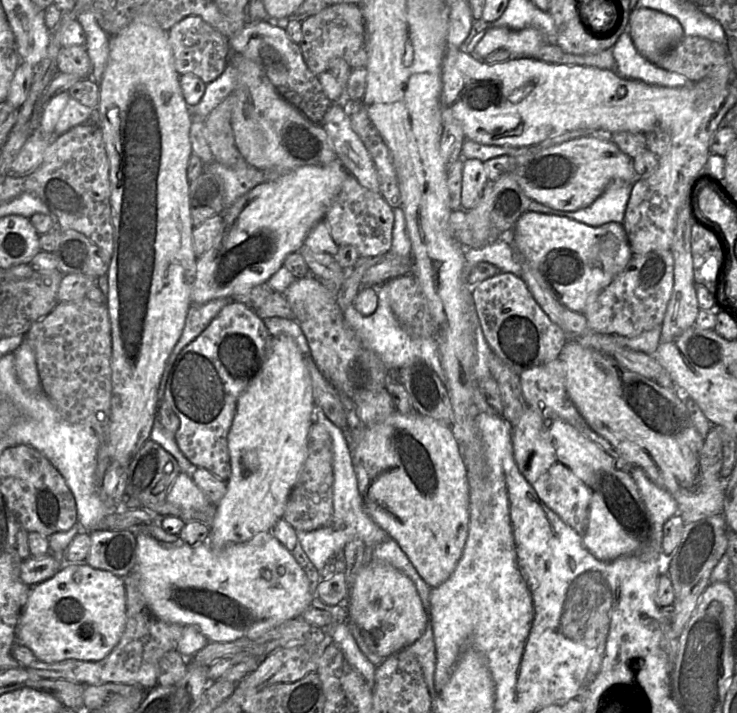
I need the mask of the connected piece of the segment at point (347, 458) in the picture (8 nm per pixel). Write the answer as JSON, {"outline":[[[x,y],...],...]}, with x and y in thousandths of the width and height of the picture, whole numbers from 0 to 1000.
{"outline":[[[427,568],[426,590],[438,596],[449,612],[452,621],[452,725],[449,732],[426,745],[402,745],[408,767],[415,774],[425,792],[436,801],[438,795],[455,780],[464,778],[468,766],[480,756],[488,756],[499,767],[509,767],[516,760],[528,755],[528,750],[502,725],[494,711],[494,704],[486,684],[486,672],[482,662],[474,624],[468,607],[457,599]]]}

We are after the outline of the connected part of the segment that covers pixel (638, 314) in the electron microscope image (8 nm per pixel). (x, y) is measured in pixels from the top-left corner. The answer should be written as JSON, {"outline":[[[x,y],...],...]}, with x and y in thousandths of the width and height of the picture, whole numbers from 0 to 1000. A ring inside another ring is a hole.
{"outline":[[[910,351],[859,358],[844,381],[815,407],[791,435],[799,460],[809,467],[858,473],[897,459],[915,401]]]}

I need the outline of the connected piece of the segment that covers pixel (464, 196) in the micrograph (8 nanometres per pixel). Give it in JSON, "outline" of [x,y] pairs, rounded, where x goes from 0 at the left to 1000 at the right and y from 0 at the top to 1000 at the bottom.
{"outline":[[[631,223],[627,240],[626,290],[640,293],[651,281],[664,254],[658,231],[649,223]]]}

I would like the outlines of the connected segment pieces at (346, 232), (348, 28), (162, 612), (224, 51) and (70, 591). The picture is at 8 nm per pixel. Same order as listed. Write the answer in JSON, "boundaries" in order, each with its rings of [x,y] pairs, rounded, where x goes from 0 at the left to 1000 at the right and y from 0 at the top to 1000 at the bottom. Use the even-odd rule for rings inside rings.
{"boundaries":[[[[478,244],[464,257],[440,309],[456,342],[479,345],[488,359],[506,362],[531,351],[535,295],[517,271],[505,269],[490,261]]],[[[446,6],[433,18],[408,29],[410,55],[406,59],[414,88],[429,105],[445,100],[446,86],[460,80],[478,97],[497,94],[495,38],[487,6]]],[[[370,745],[299,770],[289,770],[282,759],[259,766],[250,760],[221,762],[198,746],[183,750],[186,770],[180,799],[187,805],[191,830],[208,858],[225,872],[265,878],[284,900],[351,895],[385,871],[408,865],[426,840],[414,801],[396,774],[373,755]]],[[[266,21],[254,22],[232,38],[229,62],[243,104],[261,102],[278,116],[285,116],[300,107],[315,76],[313,53]]],[[[118,790],[95,791],[85,794],[72,809],[41,823],[24,870],[23,899],[41,909],[53,927],[133,927],[161,900],[171,875],[171,826],[164,809]]]]}

